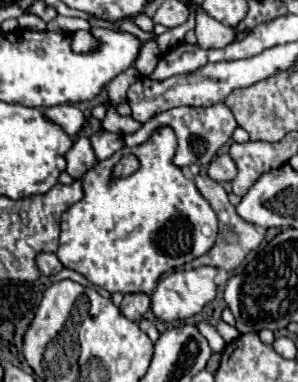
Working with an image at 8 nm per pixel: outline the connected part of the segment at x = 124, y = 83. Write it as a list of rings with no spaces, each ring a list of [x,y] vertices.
[[[132,65],[132,67],[128,67],[124,73],[120,73],[118,77],[114,77],[114,79],[110,81],[110,85],[108,85],[108,95],[110,95],[112,105],[118,105],[118,103],[126,101],[126,91],[128,91],[128,87],[130,87],[138,77],[140,77],[140,71]]]

